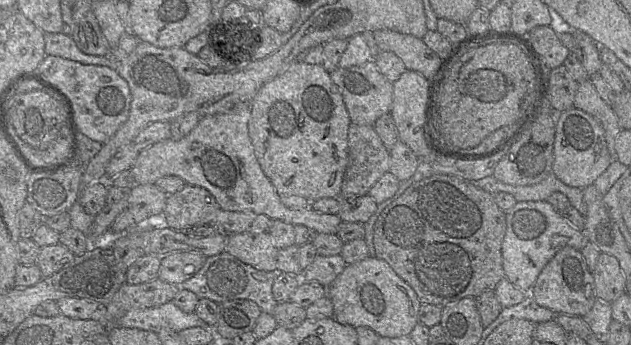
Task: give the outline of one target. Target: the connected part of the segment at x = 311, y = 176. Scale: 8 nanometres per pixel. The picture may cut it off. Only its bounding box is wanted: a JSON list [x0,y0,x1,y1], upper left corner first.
[249,59,351,202]

